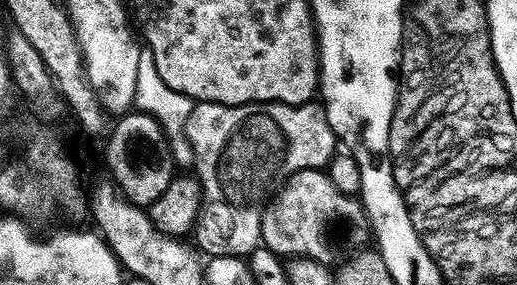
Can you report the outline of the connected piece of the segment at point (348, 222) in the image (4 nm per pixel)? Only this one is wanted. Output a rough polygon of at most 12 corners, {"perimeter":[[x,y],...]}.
{"perimeter":[[294,172],[263,211],[262,247],[335,266],[369,236],[362,199]]}

